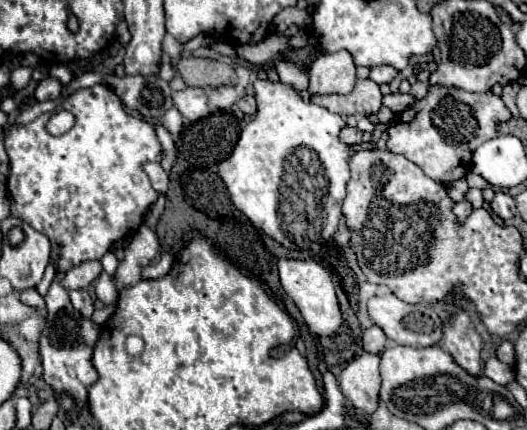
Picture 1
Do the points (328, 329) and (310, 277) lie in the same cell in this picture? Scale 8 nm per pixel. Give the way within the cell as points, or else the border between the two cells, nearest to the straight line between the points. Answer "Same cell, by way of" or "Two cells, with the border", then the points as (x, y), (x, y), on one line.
Same cell, by way of (329, 314)

